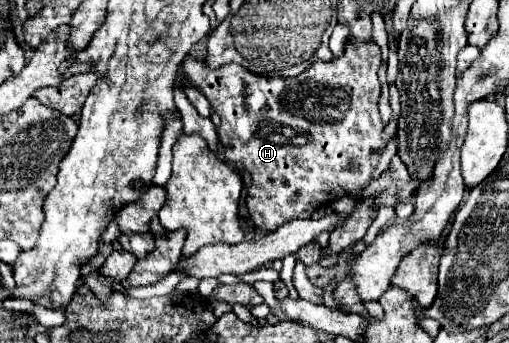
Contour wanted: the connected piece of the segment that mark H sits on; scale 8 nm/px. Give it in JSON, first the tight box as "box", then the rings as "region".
{"box":[181,36,385,232],"region":[[[348,36],[345,40],[344,53],[341,58],[333,58],[329,62],[325,60],[315,60],[311,64],[311,68],[307,68],[305,72],[301,72],[299,76],[295,78],[269,78],[269,76],[261,76],[261,74],[255,74],[255,72],[249,72],[245,68],[241,68],[239,64],[225,64],[221,68],[215,68],[211,70],[205,62],[197,62],[191,54],[185,56],[185,60],[181,62],[181,72],[183,72],[183,78],[187,84],[191,84],[193,88],[197,88],[201,94],[205,94],[205,98],[211,102],[211,108],[219,114],[221,118],[221,124],[217,128],[219,132],[219,140],[223,144],[223,160],[235,168],[245,168],[251,176],[251,186],[249,186],[249,192],[247,192],[247,208],[249,208],[249,220],[263,232],[273,232],[277,230],[281,224],[293,220],[293,218],[311,218],[311,214],[329,202],[329,196],[331,200],[337,200],[337,198],[343,198],[343,196],[349,196],[353,194],[357,188],[363,188],[371,182],[371,174],[373,170],[377,168],[379,164],[379,158],[381,158],[381,146],[383,146],[383,130],[385,130],[385,124],[381,120],[381,114],[379,114],[379,96],[381,96],[381,84],[379,84],[379,78],[377,78],[377,68],[381,64],[381,50],[375,42],[363,42],[362,40],[355,40],[352,36]]]}

